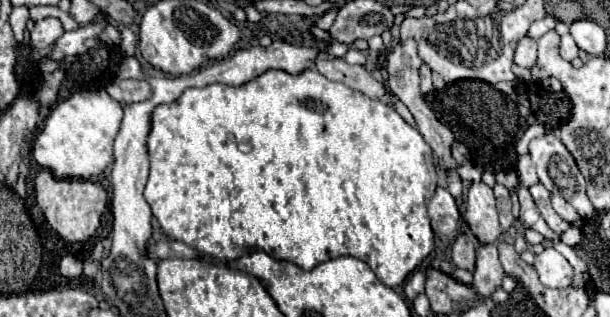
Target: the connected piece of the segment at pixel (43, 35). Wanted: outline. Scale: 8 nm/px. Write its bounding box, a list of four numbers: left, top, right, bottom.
[31,18,63,50]

